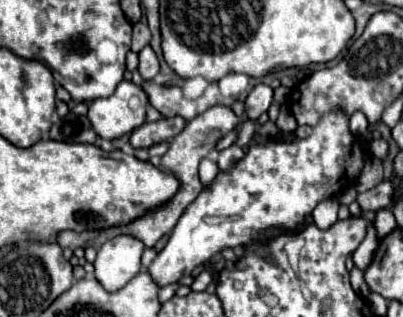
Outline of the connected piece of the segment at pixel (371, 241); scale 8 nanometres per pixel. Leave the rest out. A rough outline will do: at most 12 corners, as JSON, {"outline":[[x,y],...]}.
{"outline":[[368,226],[364,242],[358,246],[354,266],[366,270],[376,246],[376,232]]}

